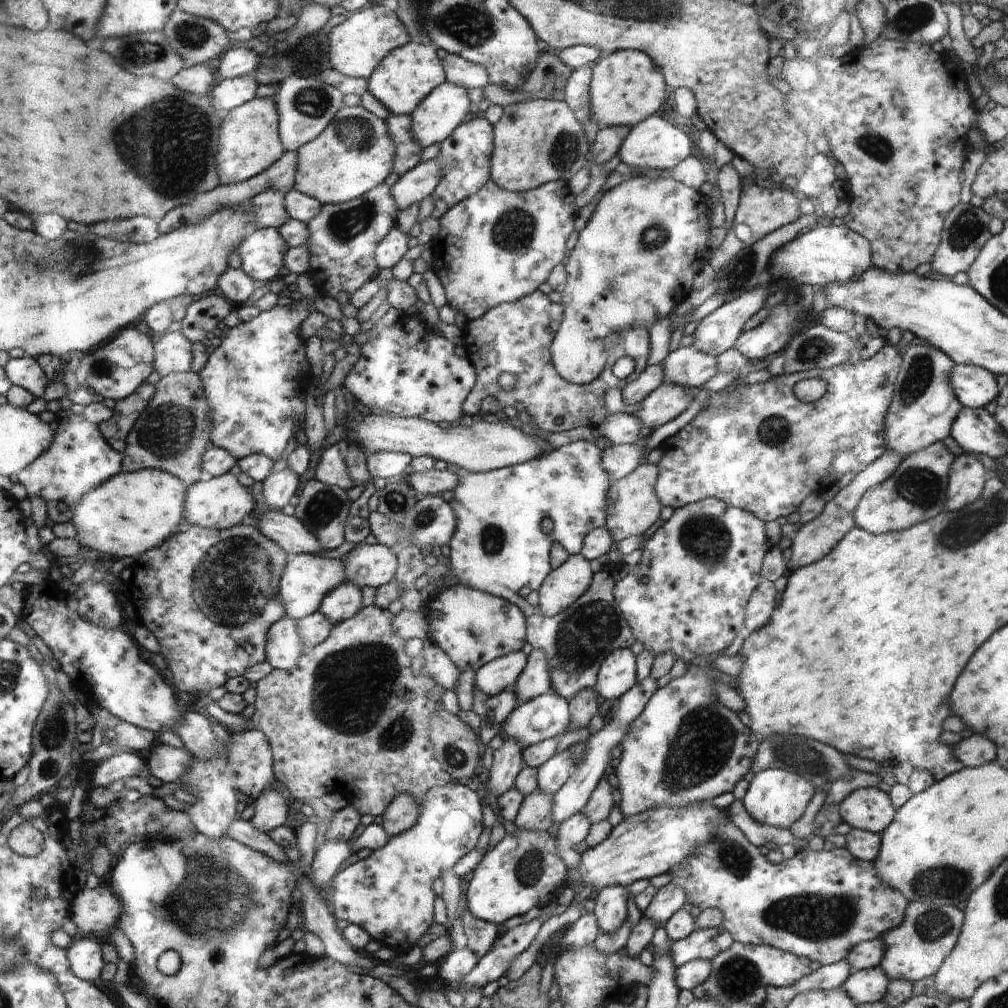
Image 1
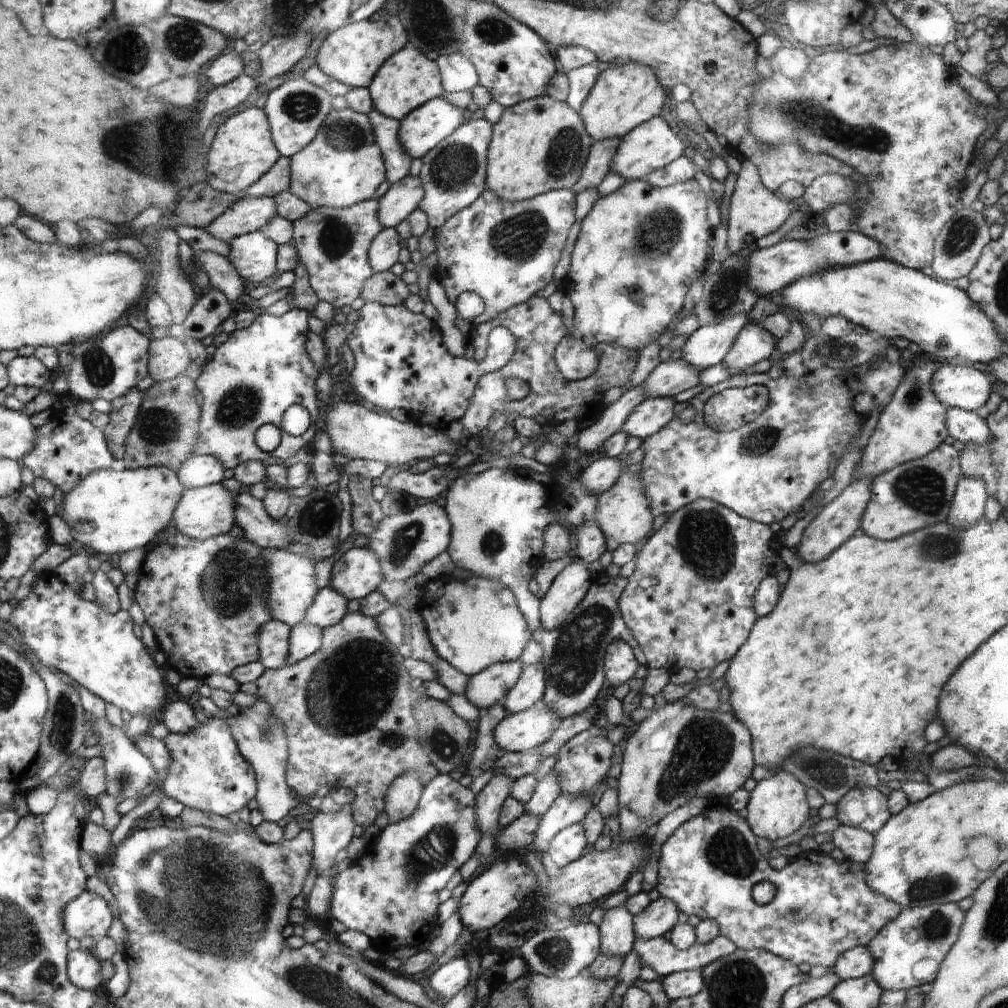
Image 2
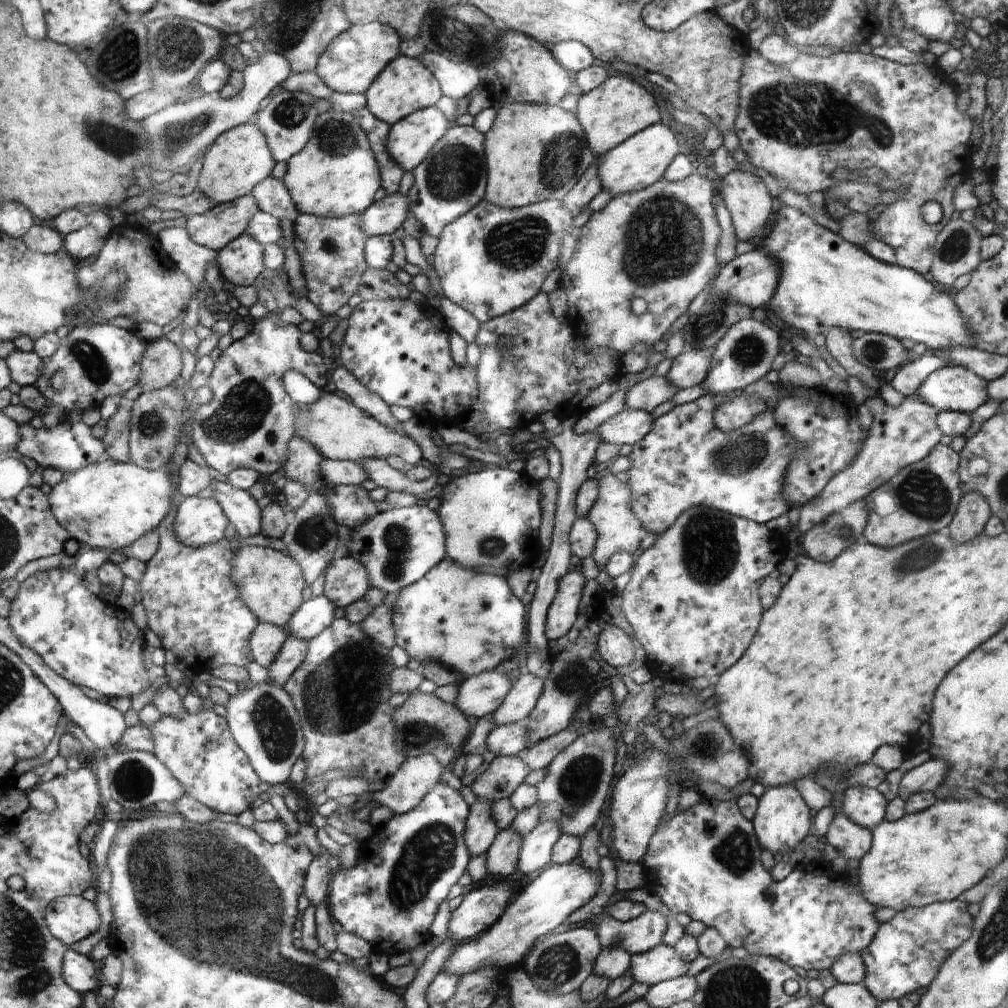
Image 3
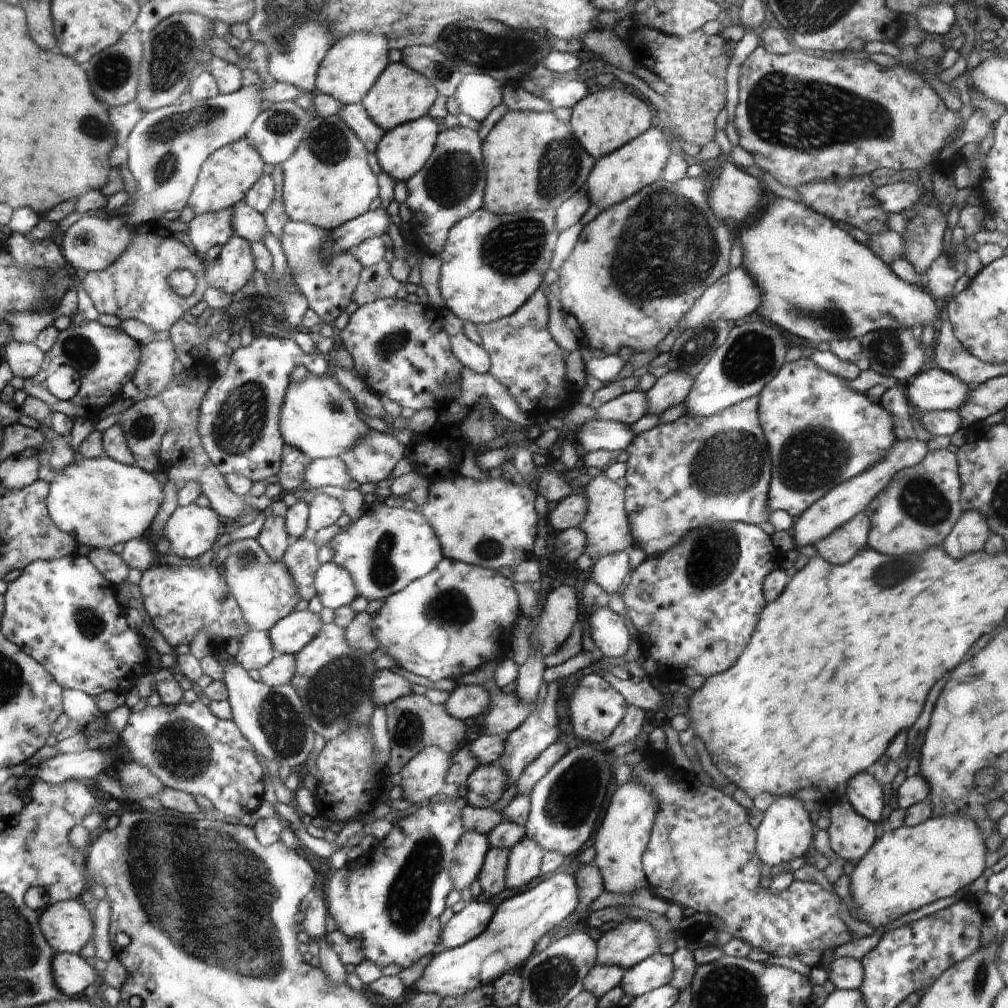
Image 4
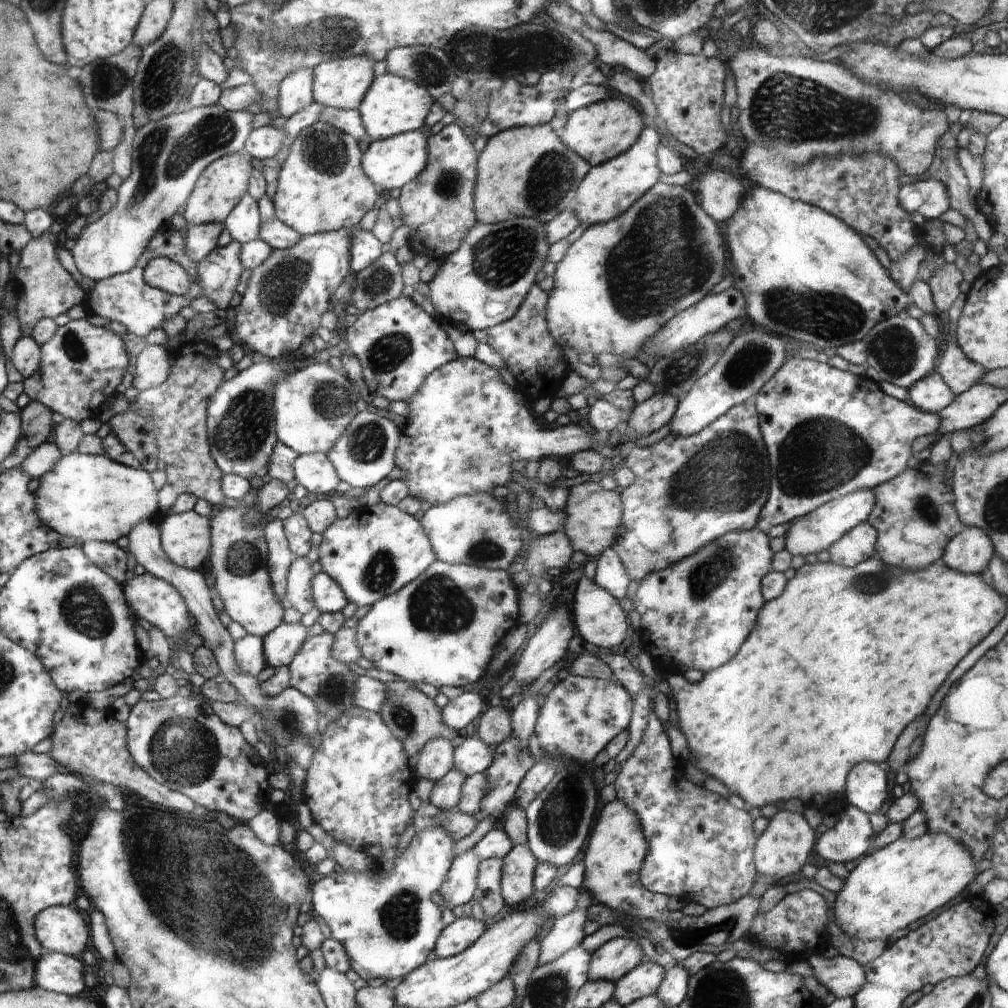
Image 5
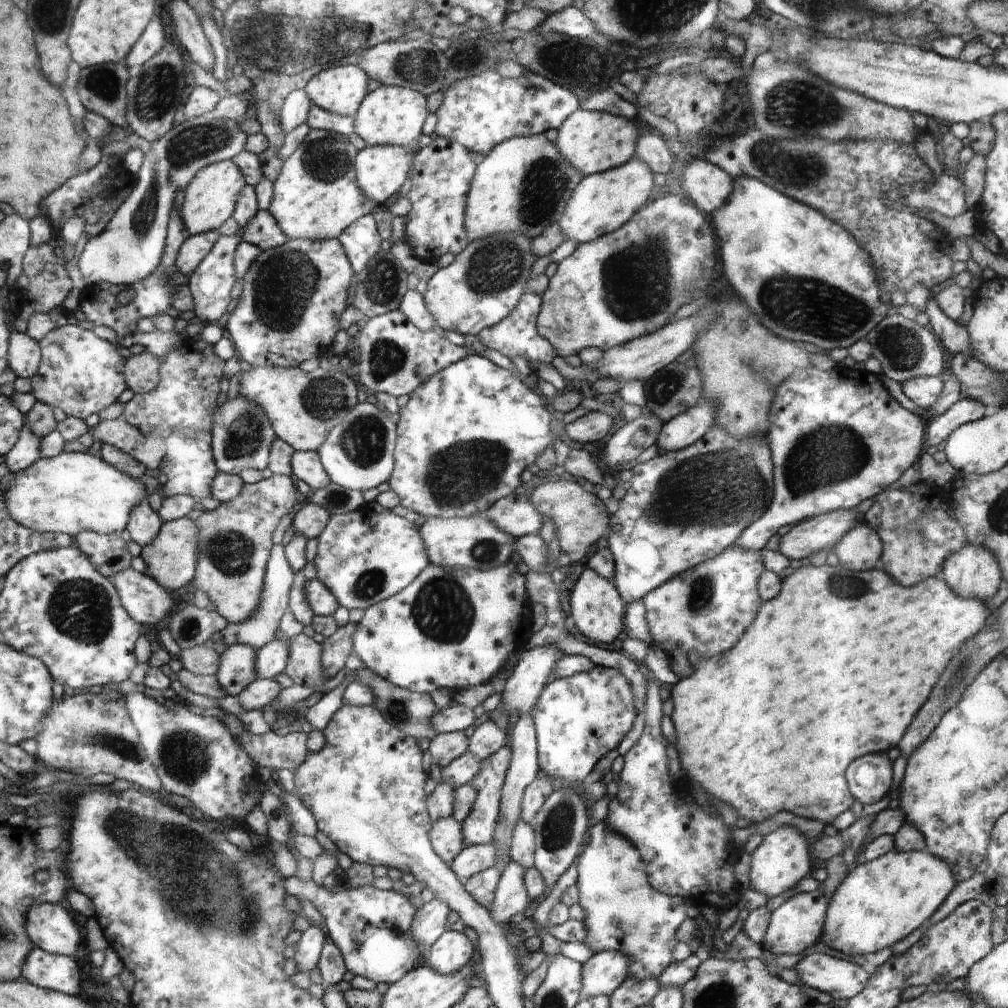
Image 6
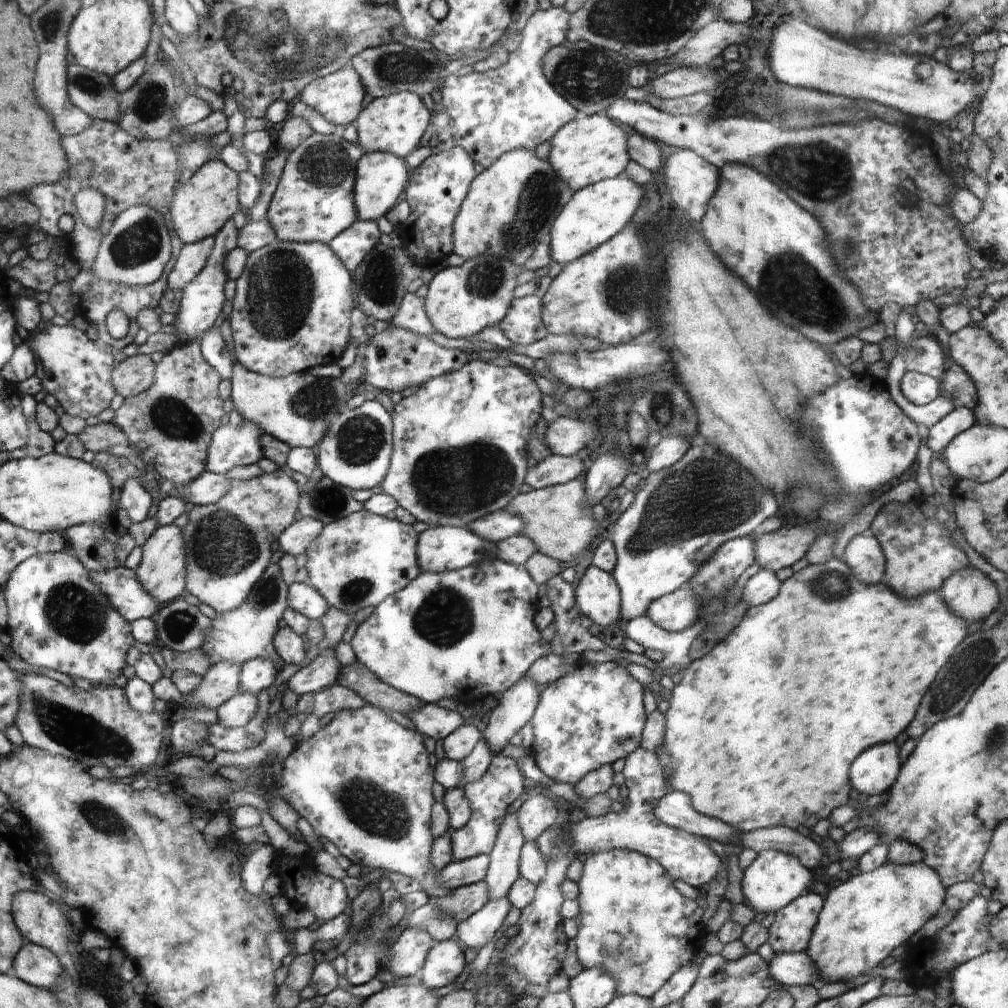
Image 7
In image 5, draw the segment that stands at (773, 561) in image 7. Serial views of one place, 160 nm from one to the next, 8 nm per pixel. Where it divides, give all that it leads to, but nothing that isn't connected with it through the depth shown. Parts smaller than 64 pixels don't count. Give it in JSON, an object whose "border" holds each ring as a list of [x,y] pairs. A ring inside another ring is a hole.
{"border":[[[862,491],[861,493],[847,494],[844,497],[825,502],[824,505],[806,517],[794,520],[785,534],[785,549],[790,554],[798,556],[808,556],[808,554],[818,554],[822,550],[828,550],[829,546],[844,537],[849,530],[856,528],[866,522],[873,512],[876,504],[876,495],[873,491]]]}

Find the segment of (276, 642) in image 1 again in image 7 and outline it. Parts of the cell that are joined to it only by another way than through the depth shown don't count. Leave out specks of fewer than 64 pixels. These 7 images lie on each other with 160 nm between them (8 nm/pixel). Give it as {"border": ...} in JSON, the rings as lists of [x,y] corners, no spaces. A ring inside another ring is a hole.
{"border":[[[222,661],[210,666],[189,694],[190,709],[216,710],[240,689],[241,664]]]}

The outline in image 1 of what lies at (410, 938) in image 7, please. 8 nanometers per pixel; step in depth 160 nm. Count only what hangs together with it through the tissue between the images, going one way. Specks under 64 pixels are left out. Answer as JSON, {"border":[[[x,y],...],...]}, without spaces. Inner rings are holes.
{"border":[[[512,739],[509,741],[504,740],[503,746],[499,750],[494,751],[493,763],[487,772],[486,783],[487,792],[490,794],[487,800],[493,805],[495,805],[499,797],[515,786],[517,774],[523,767],[522,751],[522,746]]]}

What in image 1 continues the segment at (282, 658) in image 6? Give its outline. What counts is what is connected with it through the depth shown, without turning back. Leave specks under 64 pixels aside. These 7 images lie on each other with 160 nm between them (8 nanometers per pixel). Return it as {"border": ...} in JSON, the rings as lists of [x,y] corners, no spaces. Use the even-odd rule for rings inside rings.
{"border":[[[348,582],[326,594],[321,602],[320,611],[334,625],[352,618],[362,607],[360,588]]]}

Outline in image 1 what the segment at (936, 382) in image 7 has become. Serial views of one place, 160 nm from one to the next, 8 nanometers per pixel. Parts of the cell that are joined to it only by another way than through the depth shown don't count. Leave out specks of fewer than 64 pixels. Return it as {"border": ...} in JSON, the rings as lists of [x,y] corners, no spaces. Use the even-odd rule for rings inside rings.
{"border":[[[954,365],[949,383],[964,407],[979,409],[997,397],[998,384],[995,376],[984,367]]]}

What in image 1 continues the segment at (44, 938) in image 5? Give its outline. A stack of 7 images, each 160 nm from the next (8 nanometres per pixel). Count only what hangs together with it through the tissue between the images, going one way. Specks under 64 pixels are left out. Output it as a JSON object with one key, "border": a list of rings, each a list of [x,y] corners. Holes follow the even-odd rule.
{"border":[[[84,887],[74,901],[71,920],[76,924],[79,935],[100,936],[100,932],[104,932],[106,928],[116,926],[116,918],[120,918],[120,912],[122,904],[110,888]]]}

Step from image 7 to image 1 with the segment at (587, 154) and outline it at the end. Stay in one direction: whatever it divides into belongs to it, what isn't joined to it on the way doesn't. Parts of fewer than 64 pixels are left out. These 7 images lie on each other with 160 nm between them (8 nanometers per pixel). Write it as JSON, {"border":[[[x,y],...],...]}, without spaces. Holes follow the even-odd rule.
{"border":[[[619,50],[592,68],[589,107],[598,130],[606,127],[630,127],[640,124],[662,106],[666,81],[660,66],[646,53]]]}

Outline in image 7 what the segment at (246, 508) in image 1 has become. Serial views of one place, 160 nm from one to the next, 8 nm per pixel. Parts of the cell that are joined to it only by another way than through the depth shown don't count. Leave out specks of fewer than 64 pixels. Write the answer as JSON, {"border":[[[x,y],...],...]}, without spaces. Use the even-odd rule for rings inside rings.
{"border":[[[174,524],[158,526],[143,544],[142,560],[136,569],[137,577],[159,605],[176,600],[184,592],[184,574],[188,564],[184,558],[184,545],[182,528]]]}

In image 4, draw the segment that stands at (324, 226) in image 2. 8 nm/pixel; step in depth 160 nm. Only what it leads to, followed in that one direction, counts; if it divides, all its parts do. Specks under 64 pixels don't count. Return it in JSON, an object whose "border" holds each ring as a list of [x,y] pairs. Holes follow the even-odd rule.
{"border":[[[290,221],[284,225],[280,244],[287,258],[288,268],[295,274],[294,282],[300,292],[304,294],[307,305],[322,320],[322,323],[334,322],[352,302],[352,294],[356,286],[360,286],[360,274],[364,272],[362,263],[357,260],[354,250],[342,253],[334,259],[324,259],[321,256],[321,246],[329,241],[329,232],[321,228],[301,223],[300,221]]]}

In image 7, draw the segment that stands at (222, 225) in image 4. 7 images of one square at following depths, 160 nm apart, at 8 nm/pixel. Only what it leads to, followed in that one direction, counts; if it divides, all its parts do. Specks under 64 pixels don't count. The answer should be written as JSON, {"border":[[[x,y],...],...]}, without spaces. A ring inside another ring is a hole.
{"border":[[[215,237],[183,245],[174,268],[169,272],[167,288],[183,290],[188,283],[191,283],[204,268],[214,245]]]}

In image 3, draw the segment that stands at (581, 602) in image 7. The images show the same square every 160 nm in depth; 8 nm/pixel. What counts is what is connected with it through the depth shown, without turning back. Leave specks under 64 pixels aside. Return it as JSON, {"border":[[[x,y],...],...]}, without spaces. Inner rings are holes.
{"border":[[[614,625],[604,627],[601,630],[598,652],[610,670],[630,666],[632,658],[634,658],[632,640],[626,636],[625,631]]]}

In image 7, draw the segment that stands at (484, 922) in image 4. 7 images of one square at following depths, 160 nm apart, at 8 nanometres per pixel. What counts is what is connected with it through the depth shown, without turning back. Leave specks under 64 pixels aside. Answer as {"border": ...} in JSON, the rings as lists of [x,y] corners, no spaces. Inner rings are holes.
{"border":[[[455,939],[438,942],[426,955],[420,969],[420,982],[428,989],[437,989],[455,982],[465,969],[464,948]]]}

